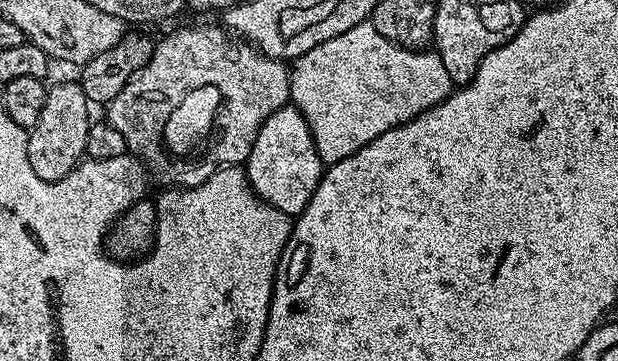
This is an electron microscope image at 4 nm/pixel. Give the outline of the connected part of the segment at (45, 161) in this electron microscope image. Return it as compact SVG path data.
M76 80L48 86L39 123L28 130L27 159L31 163L31 171L35 171L39 179L61 181L86 156L87 135L91 124L89 109L91 110L91 102L85 98L85 92Z

